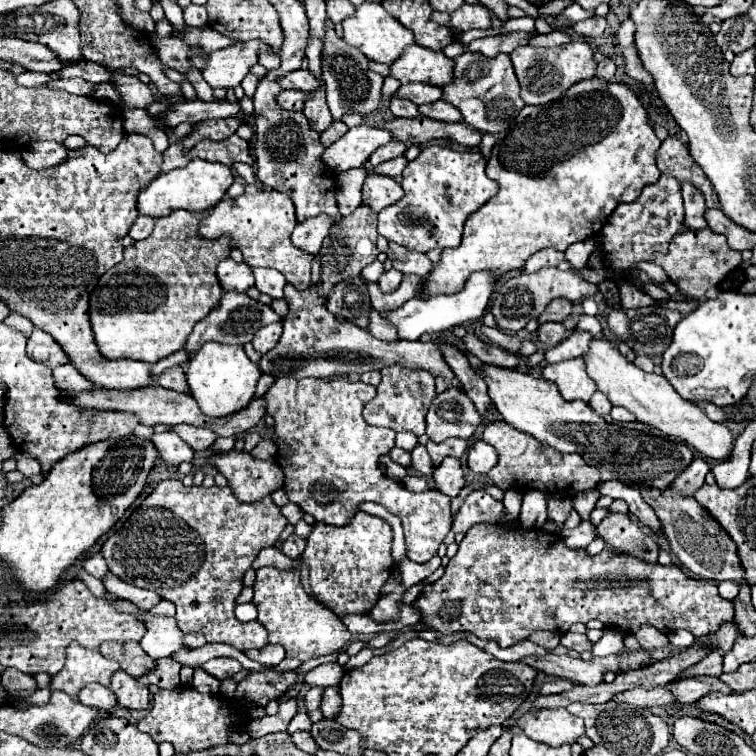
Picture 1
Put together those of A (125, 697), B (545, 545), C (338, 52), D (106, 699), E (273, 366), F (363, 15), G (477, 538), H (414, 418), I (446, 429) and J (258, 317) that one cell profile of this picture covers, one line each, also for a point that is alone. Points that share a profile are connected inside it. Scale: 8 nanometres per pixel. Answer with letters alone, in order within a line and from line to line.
A
B G
C
D
E
F
H
I
J

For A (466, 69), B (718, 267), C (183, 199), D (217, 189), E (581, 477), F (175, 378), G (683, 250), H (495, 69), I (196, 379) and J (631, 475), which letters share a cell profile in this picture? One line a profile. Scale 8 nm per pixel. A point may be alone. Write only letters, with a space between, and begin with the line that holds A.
A H
B G
C D
E
F
I
J

